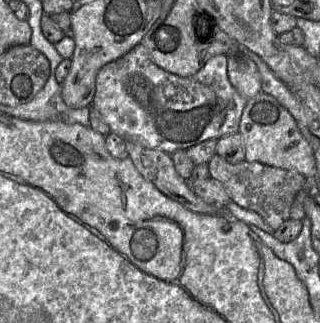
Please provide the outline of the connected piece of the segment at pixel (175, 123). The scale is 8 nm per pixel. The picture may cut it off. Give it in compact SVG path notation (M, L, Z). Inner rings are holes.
M139 43L124 56L106 64L99 70L96 76L96 90L91 103L91 107L93 107L100 114L104 122L110 127L110 130L118 136L122 137L124 140L137 141L145 147L161 150L168 153L169 155L173 154L177 150L187 150L188 148L205 140L212 138L219 139L226 135L238 133L239 131L242 112L248 100L242 97L230 83L227 74L227 62L227 55L215 55L208 59L203 67L193 76L180 77L158 67L150 58L146 48L141 43Z

